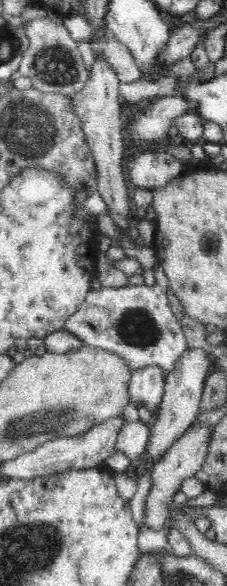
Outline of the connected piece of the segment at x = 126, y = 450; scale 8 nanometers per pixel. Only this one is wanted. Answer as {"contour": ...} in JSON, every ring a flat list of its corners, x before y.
{"contour":[[130,420,118,431,113,450,124,454,130,460,139,458,148,435,148,423,144,420]]}

